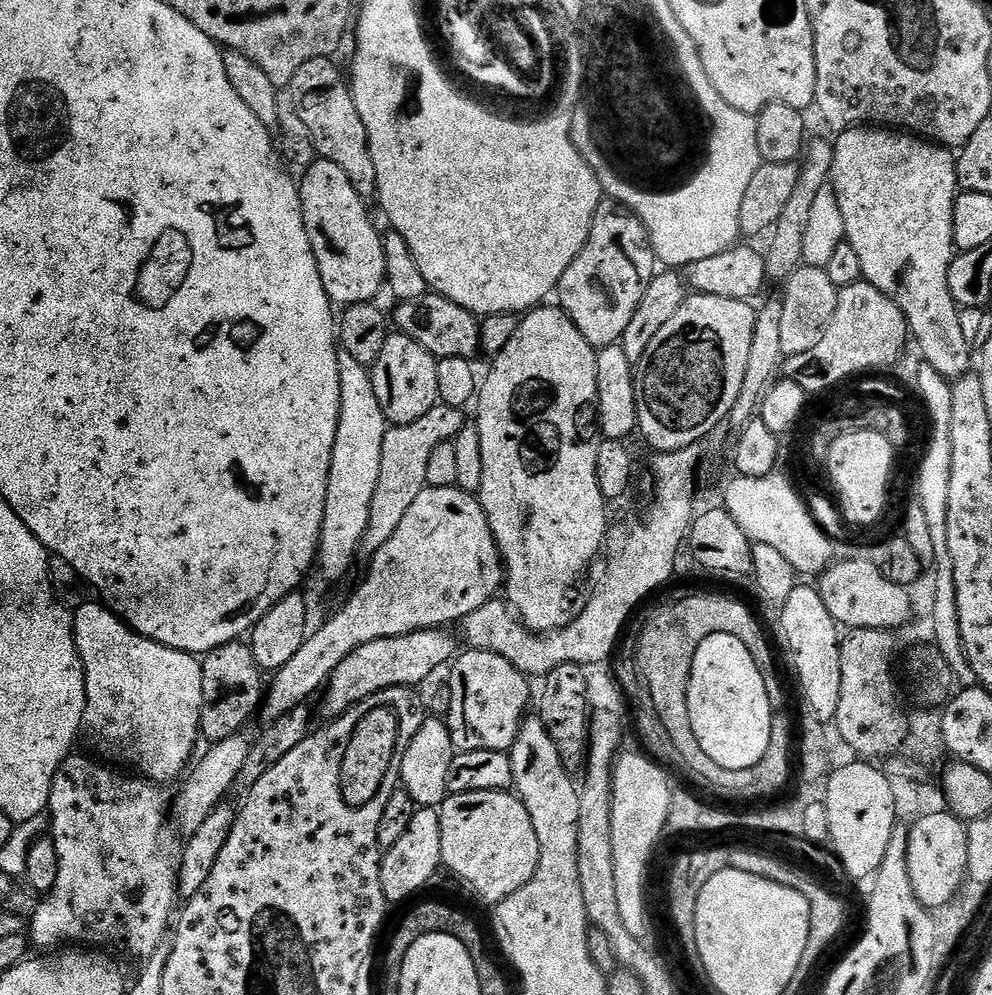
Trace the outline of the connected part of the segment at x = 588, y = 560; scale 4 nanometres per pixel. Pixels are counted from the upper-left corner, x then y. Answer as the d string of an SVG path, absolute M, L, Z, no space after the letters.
M537 306L531 311L527 313L521 319L520 325L518 326L518 330L514 334L514 338L510 338L510 342L506 342L506 346L501 352L495 356L495 358L491 361L492 369L488 372L488 377L483 377L482 383L478 388L478 395L474 401L476 408L476 416L474 416L474 422L478 426L478 438L482 438L482 486L480 487L480 491L478 493L478 499L480 501L480 505L484 507L484 513L488 515L488 521L490 522L490 530L494 534L494 538L496 539L496 545L500 548L500 556L504 559L504 567L506 569L506 575L504 577L504 586L503 591L505 593L508 592L508 596L506 595L507 603L510 605L513 612L519 616L522 623L524 623L530 631L543 634L545 632L556 632L559 628L565 628L567 624L570 622L574 622L574 618L578 618L578 614L580 613L582 607L582 600L579 600L580 596L580 583L584 580L584 575L588 572L588 567L592 564L592 559L595 558L596 555L600 552L600 547L605 547L606 537L609 535L608 532L608 508L609 505L606 503L604 499L604 495L602 494L602 490L600 489L598 482L598 450L600 449L600 445L602 443L602 433L600 430L600 425L598 423L598 394L600 391L598 390L598 366L596 365L596 354L597 349L592 347L590 342L586 342L586 338L582 338L582 334L578 330L578 326L574 326L574 322L571 318L564 313L563 307L556 306L556 308L548 308L549 306Z

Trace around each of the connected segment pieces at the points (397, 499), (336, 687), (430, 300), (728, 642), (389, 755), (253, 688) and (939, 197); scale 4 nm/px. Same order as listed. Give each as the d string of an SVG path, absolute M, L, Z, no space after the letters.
M437 402L418 422L394 424L382 438L382 470L378 473L378 490L374 490L374 502L370 502L370 522L366 534L360 543L359 555L371 558L390 538L402 523L402 518L410 511L410 506L417 500L418 494L428 487L426 469L430 463L430 454L438 446L455 440L464 429L465 413L454 406Z
M423 628L410 634L378 638L378 642L358 646L350 658L345 658L338 665L338 670L334 670L323 689L325 714L328 718L344 716L366 698L391 688L415 689L435 667L451 665L458 655L458 647L455 638L448 632L451 631L444 628Z
M429 294L420 300L397 303L394 324L403 336L414 338L418 346L426 346L430 354L440 360L446 358L466 358L472 360L475 352L482 348L480 320L470 310L458 306L458 302L450 302L450 298Z
M710 634L698 654L694 654L692 673L686 685L686 703L690 706L690 726L694 726L695 737L703 750L714 758L720 766L728 770L746 770L759 765L768 755L772 741L772 714L766 682L760 673L760 667L754 662L752 649L730 634Z
M380 703L370 710L370 716L362 722L358 734L352 740L352 746L346 756L346 766L344 766L344 794L350 804L364 804L364 808L371 807L375 800L384 790L385 780L394 765L396 758L396 744L398 736L402 736L402 724L400 724L400 708L396 704Z
M235 640L226 646L218 646L207 653L202 660L202 714L200 715L200 736L208 739L209 745L222 742L231 736L241 735L244 723L252 715L259 713L266 696L266 676L258 666L251 647L247 643Z
M861 126L859 128L848 128L835 137L832 145L834 150L834 166L832 167L832 188L838 194L838 207L842 209L842 222L846 222L844 238L846 243L854 246L858 258L862 261L862 274L869 284L878 286L882 294L886 294L904 311L904 317L908 323L908 330L914 344L920 347L923 363L934 366L938 374L942 374L944 379L951 382L962 378L967 372L973 371L974 356L972 360L972 348L968 345L968 336L964 333L964 324L960 321L962 315L956 299L950 294L948 285L948 275L950 266L954 259L954 202L958 195L958 185L956 183L956 156L949 149L915 134L905 134L900 130L885 130L880 126Z

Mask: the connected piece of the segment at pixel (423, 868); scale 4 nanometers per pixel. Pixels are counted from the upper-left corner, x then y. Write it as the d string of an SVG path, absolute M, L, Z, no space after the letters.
M417 807L406 834L402 834L401 840L383 853L380 862L380 877L384 897L392 906L410 899L415 892L422 891L435 878L436 871L441 871L441 868L442 822L439 811L435 808Z

